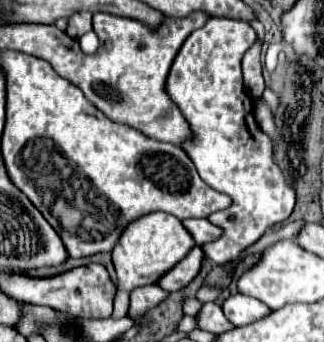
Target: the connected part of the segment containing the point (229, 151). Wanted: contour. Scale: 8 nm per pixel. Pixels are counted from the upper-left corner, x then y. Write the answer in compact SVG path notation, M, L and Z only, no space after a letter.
M209 19L201 29L193 31L183 43L169 71L167 91L181 105L185 119L193 129L193 139L185 141L183 149L193 159L201 179L231 197L231 207L209 217L221 225L223 237L203 245L209 261L221 265L235 261L247 247L263 237L263 233L289 219L295 209L297 193L287 183L283 171L273 161L271 141L259 129L253 111L253 99L243 85L241 59L257 41L257 33L247 23L233 19Z

